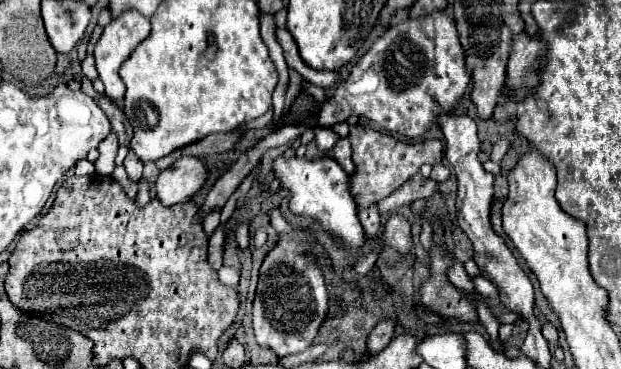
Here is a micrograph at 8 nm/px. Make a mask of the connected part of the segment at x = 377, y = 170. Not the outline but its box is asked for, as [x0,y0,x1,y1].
[349,126,443,208]

